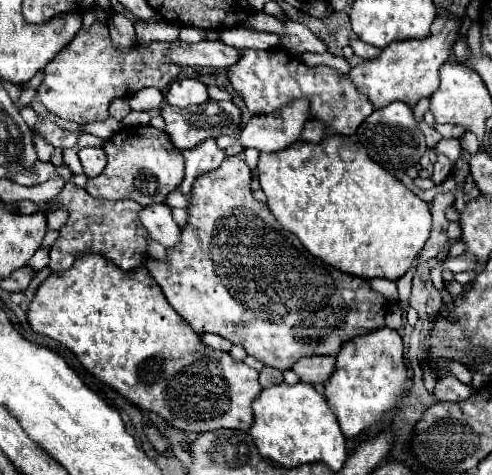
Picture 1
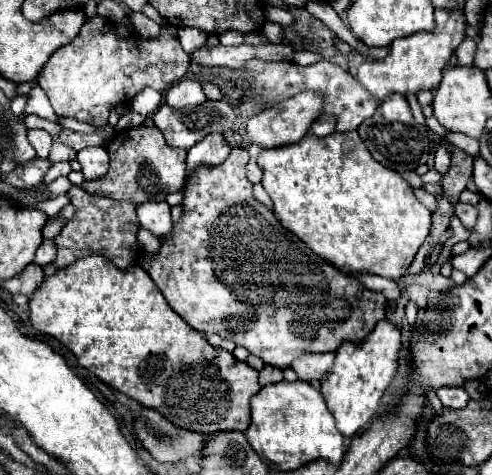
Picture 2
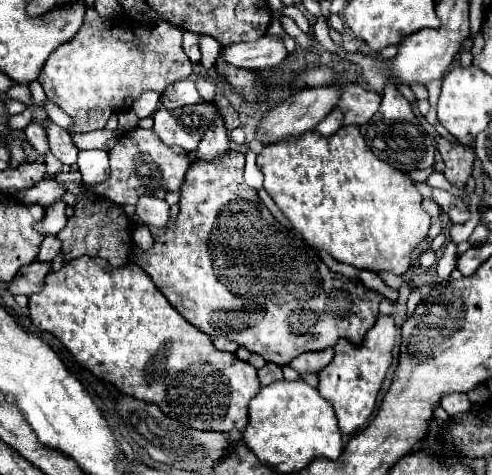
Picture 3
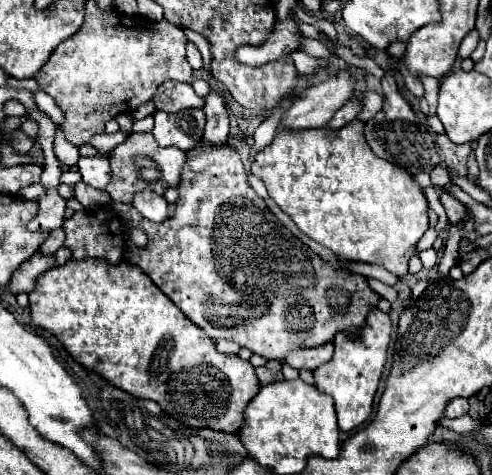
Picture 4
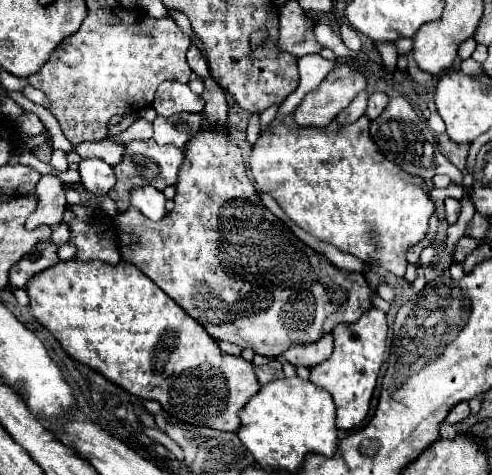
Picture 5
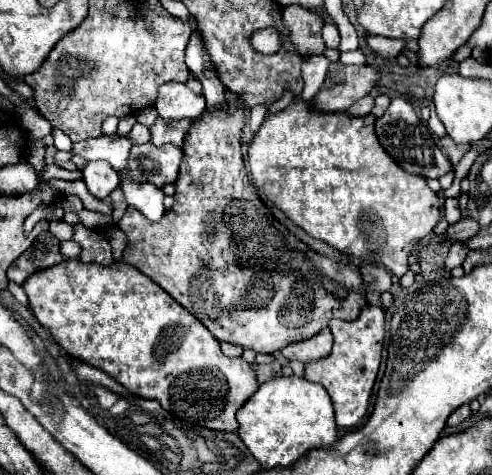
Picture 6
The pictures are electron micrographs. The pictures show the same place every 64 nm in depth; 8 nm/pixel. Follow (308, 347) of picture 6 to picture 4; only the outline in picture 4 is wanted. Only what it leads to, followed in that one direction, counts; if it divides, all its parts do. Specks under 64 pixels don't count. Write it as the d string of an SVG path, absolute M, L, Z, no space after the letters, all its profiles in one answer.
M326 342L318 348L300 348L300 350L292 350L286 354L286 362L300 370L300 368L308 368L308 370L316 370L320 364L328 362L332 358L332 342Z

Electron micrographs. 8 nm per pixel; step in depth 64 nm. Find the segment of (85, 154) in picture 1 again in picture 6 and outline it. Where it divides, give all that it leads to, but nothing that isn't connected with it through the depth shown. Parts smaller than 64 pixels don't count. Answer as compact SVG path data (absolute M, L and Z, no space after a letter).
M88 162L82 174L90 194L96 198L106 198L118 186L118 172L108 162Z

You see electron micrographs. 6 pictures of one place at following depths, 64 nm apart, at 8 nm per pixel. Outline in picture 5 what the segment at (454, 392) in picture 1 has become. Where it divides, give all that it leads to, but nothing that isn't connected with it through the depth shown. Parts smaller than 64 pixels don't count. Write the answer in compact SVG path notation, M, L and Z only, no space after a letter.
M460 402L460 404L456 404L456 406L452 408L452 412L448 414L446 422L448 422L448 424L458 424L458 422L462 422L462 420L468 418L468 416L470 416L468 402Z

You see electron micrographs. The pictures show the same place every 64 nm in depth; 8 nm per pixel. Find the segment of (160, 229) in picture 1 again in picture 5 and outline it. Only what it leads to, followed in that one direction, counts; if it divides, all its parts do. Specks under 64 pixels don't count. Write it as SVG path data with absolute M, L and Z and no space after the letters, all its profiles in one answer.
M152 186L132 188L130 192L130 204L150 220L162 220L162 216L166 214L164 202L166 202L164 194Z

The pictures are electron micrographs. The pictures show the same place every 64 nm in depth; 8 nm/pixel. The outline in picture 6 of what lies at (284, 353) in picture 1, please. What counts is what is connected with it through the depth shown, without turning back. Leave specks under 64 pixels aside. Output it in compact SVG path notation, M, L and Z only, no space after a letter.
M226 102L222 108L216 108L216 110L206 110L204 114L200 114L194 124L190 126L186 138L184 138L184 160L180 164L180 174L178 174L178 180L176 180L176 194L174 194L174 206L170 212L166 212L162 216L162 220L158 222L150 222L148 218L144 218L140 212L136 212L136 208L128 208L126 214L122 216L118 228L128 236L128 246L124 250L124 256L122 260L134 268L138 268L142 274L146 274L148 278L152 278L158 286L162 286L172 298L176 298L178 304L182 304L190 314L194 314L212 334L214 338L218 338L220 342L230 342L230 344L240 344L244 348L250 348L254 352L262 352L262 354L274 354L276 350L282 350L286 344L292 344L292 342L298 342L298 340L308 340L312 336L316 336L316 332L320 332L324 326L328 326L328 322L332 318L338 318L338 320L356 320L360 310L366 306L366 300L364 300L364 286L362 286L362 278L360 278L360 272L354 264L350 262L344 262L344 260L332 260L328 256L322 256L318 254L316 250L308 252L308 246L298 240L286 226L282 226L272 214L268 214L268 208L264 206L264 212L228 212L228 204L232 200L246 200L246 202L254 202L258 204L260 198L258 198L258 192L256 188L250 184L250 178L246 174L246 168L244 168L244 160L242 160L242 128L246 124L246 116L244 116L244 110L242 108L232 108L230 110L230 104Z

